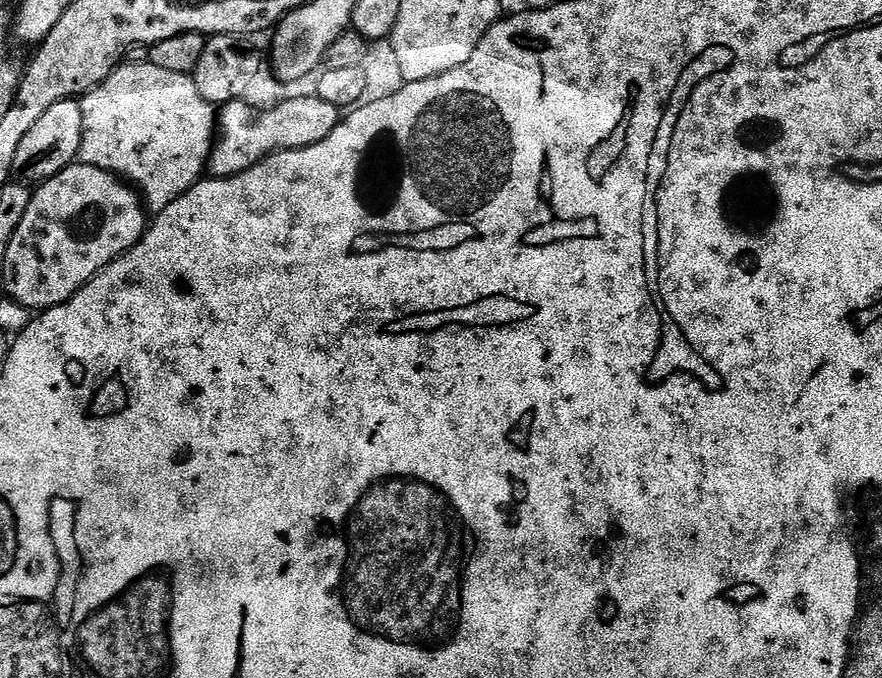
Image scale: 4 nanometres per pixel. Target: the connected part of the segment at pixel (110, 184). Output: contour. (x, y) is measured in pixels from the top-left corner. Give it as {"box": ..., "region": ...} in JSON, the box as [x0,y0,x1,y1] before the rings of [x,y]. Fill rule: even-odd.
{"box":[2,162,146,314],"region":[[[77,162],[59,172],[53,180],[45,180],[28,204],[26,214],[10,242],[10,250],[6,250],[6,270],[2,280],[8,291],[5,292],[7,299],[39,314],[74,298],[74,294],[92,283],[100,271],[139,244],[146,231],[144,212],[146,208],[141,197],[127,183],[93,165]]]}

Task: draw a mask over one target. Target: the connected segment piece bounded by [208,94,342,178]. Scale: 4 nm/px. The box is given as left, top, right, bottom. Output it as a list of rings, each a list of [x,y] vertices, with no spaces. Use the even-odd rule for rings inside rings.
[[[315,94],[296,96],[268,113],[255,112],[250,105],[236,100],[219,109],[218,135],[212,145],[212,157],[208,159],[208,168],[213,177],[240,176],[277,152],[314,146],[330,138],[342,119],[341,109],[330,106],[330,102]]]

